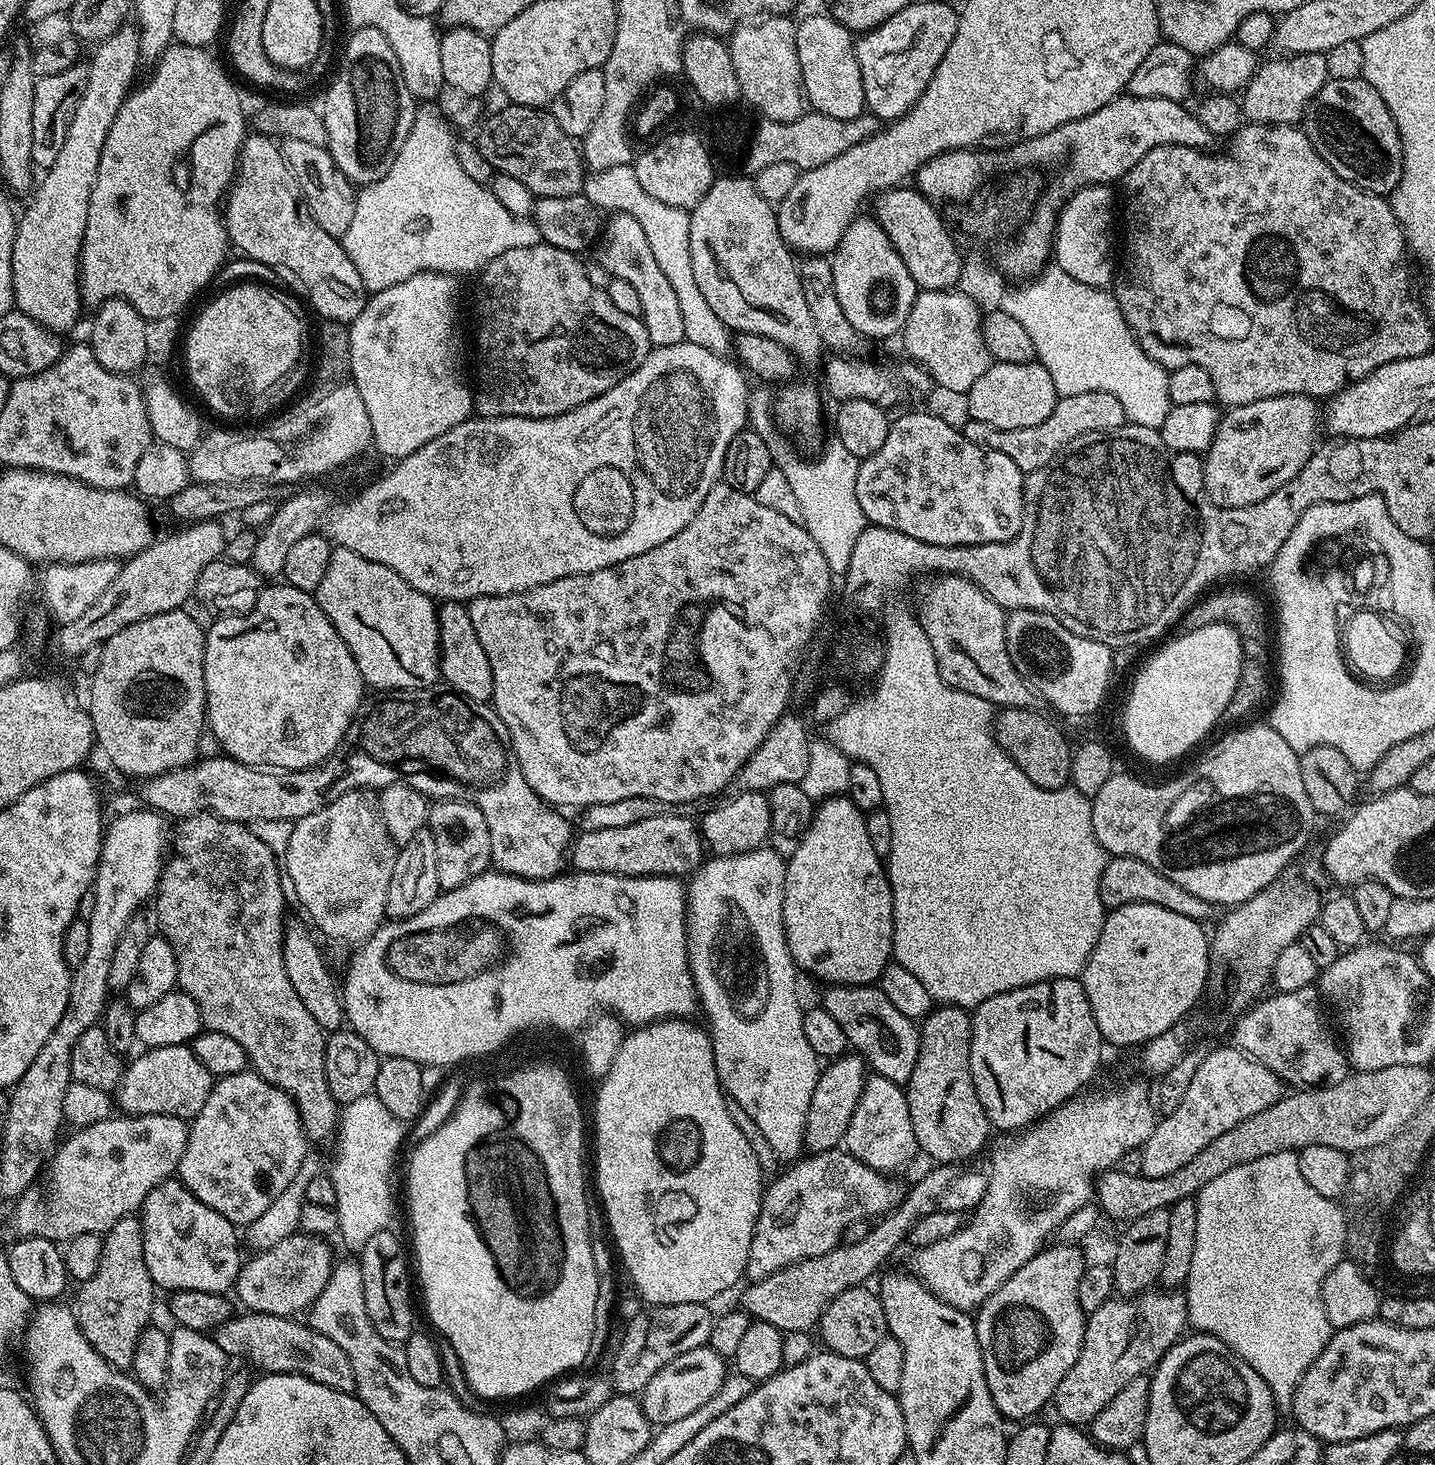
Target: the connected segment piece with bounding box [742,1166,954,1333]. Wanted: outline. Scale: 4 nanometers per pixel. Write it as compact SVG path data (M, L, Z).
M932 1166L932 1169L903 1195L900 1203L879 1222L872 1224L870 1234L862 1242L841 1243L801 1264L792 1264L761 1280L751 1281L744 1292L743 1311L752 1320L770 1322L782 1333L807 1332L819 1321L827 1306L840 1292L868 1282L872 1275L891 1258L900 1243L909 1239L909 1232L919 1219L939 1209L940 1199L950 1186L953 1169L948 1166Z

